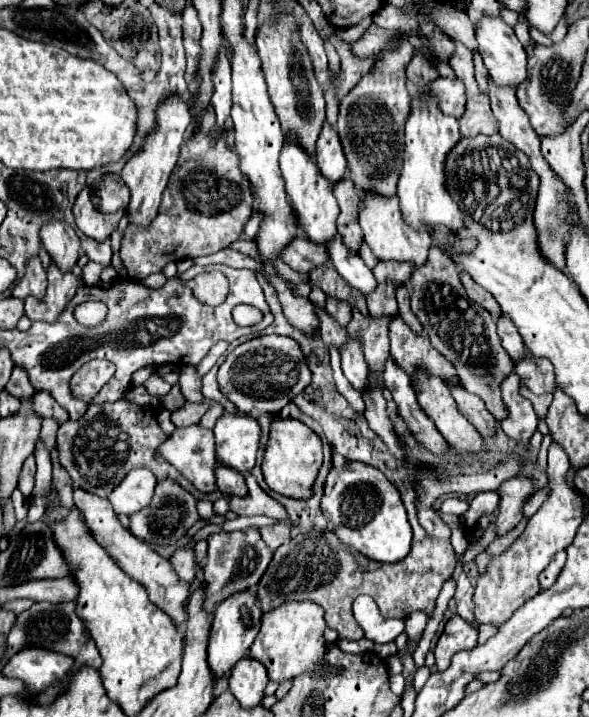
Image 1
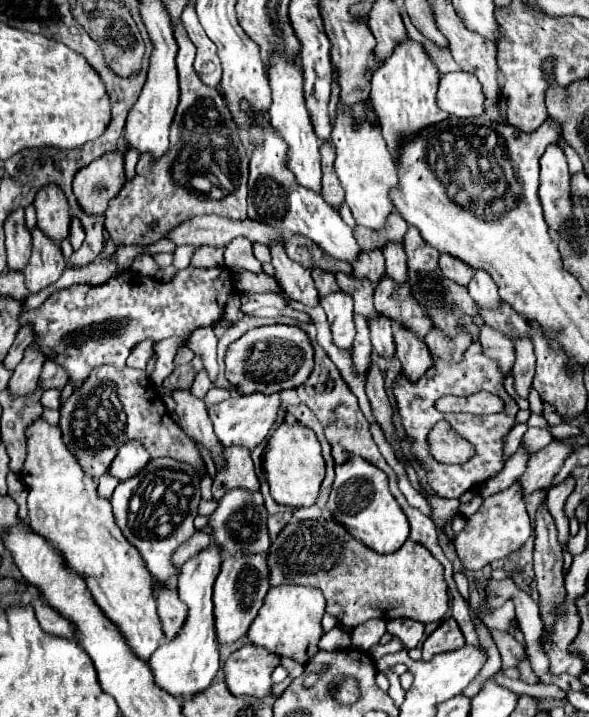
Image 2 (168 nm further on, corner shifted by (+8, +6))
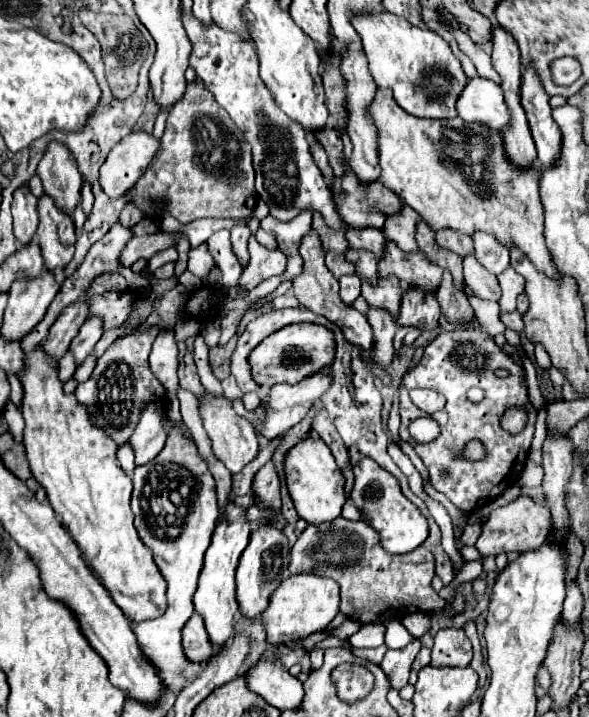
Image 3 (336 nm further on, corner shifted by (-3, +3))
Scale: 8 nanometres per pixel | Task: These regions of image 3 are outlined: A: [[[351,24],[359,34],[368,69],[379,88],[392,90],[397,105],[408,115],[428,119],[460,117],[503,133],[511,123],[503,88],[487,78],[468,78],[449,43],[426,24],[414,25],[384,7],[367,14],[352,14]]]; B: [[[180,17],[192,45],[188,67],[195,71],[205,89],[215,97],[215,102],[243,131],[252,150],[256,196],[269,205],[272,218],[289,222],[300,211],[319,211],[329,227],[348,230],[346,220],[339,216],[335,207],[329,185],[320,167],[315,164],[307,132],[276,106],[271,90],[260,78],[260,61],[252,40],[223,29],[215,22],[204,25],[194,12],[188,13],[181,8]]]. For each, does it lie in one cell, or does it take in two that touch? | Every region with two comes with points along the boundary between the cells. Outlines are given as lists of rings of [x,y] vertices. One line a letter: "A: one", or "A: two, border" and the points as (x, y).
A: two, border (468, 78), (455, 101), (455, 109), (458, 115)
B: one

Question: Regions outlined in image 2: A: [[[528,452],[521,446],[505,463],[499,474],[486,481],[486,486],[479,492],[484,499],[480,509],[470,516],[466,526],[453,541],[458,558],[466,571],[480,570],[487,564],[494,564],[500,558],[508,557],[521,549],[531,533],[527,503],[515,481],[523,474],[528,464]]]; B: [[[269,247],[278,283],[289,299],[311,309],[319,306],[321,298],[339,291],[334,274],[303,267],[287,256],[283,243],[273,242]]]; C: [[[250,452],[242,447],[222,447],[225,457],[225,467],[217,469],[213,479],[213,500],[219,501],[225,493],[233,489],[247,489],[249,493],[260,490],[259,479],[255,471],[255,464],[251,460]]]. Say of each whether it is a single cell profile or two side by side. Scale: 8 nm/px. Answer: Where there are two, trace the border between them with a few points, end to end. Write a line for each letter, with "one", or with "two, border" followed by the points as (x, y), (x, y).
A: two, border (514, 483), (503, 490), (488, 495), (484, 499)
B: two, border (311, 269), (310, 274), (314, 287), (321, 297)
C: one

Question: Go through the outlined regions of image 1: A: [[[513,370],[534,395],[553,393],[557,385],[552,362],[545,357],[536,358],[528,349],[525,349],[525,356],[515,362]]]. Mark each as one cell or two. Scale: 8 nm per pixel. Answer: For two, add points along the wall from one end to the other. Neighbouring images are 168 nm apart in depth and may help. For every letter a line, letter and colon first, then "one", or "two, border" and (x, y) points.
A: one

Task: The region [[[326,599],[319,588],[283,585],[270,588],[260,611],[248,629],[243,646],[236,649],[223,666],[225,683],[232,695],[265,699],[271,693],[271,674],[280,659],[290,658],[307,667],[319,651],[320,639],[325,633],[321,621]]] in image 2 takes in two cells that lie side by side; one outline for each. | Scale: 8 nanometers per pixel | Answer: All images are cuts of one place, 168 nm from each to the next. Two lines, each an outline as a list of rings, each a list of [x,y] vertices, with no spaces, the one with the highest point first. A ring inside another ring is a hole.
[[[283,585],[270,588],[260,611],[248,629],[245,640],[265,648],[279,658],[290,658],[307,667],[319,651],[320,639],[325,633],[321,621],[325,613],[326,599],[319,588]]]
[[[244,640],[243,646],[240,649],[236,649],[227,658],[226,664],[223,666],[228,690],[232,695],[236,696],[246,695],[258,699],[268,698],[271,693],[271,686],[273,686],[271,674],[276,666],[279,666],[280,659],[279,656],[271,654],[267,649],[255,646],[250,641]]]

